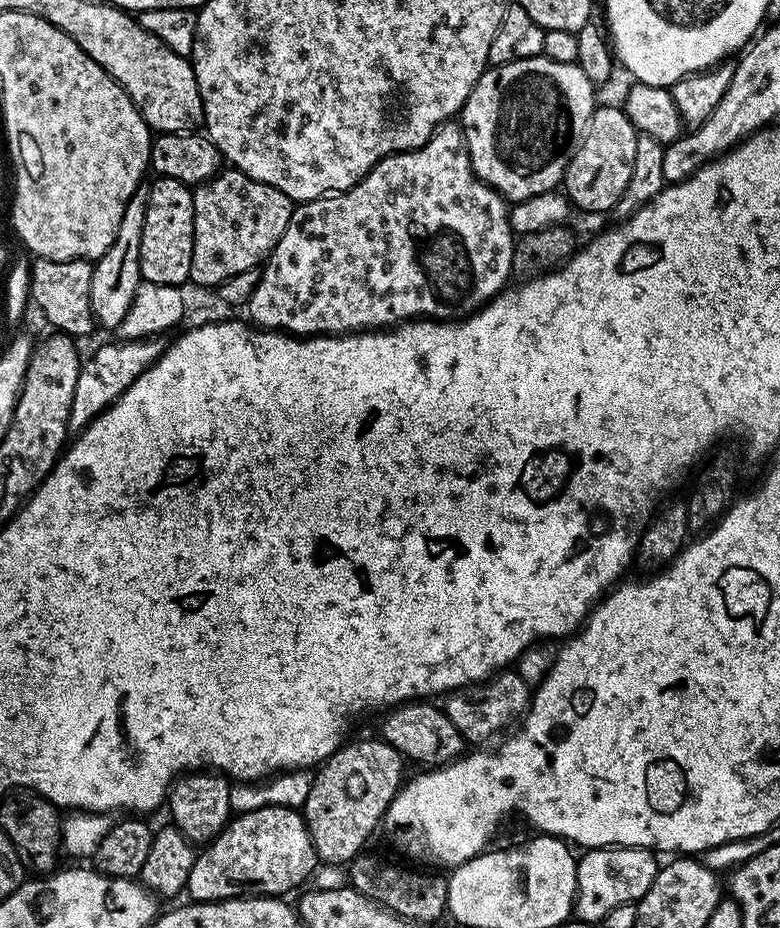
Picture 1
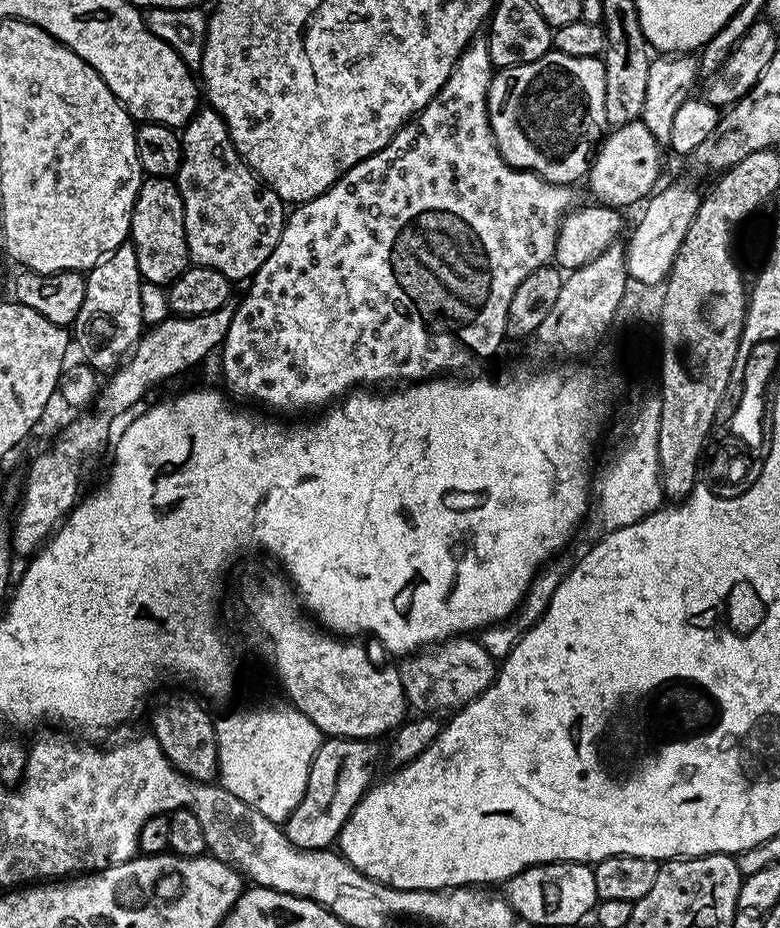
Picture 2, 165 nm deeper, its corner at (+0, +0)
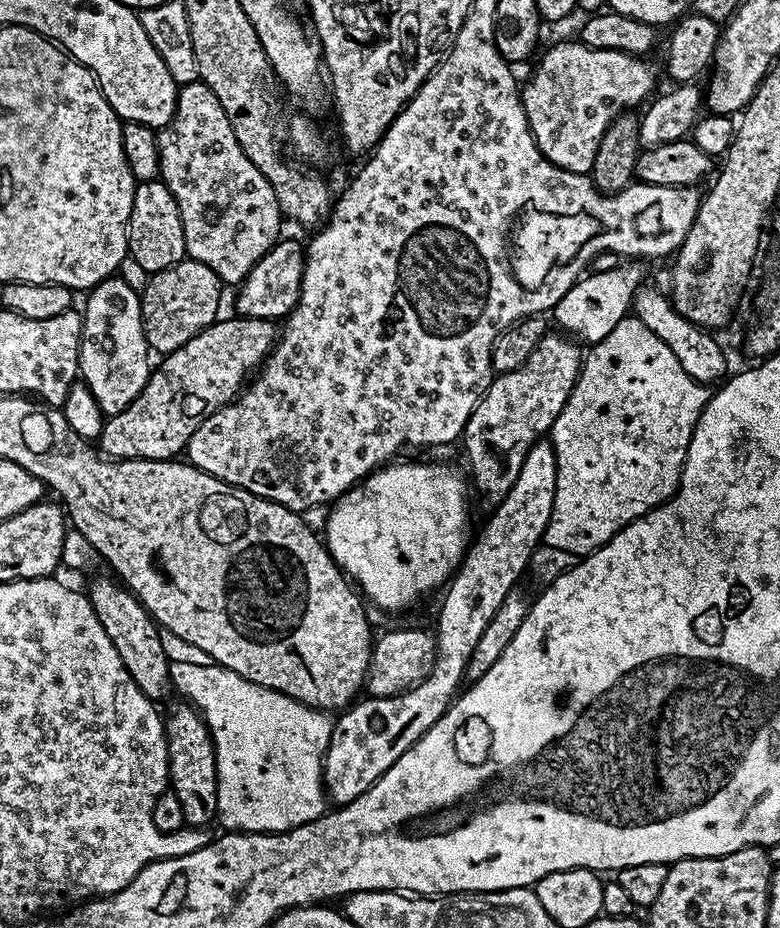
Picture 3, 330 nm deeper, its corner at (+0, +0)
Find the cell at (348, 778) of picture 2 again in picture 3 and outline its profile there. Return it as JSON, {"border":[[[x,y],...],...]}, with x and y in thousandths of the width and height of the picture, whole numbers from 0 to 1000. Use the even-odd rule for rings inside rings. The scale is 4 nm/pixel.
{"border":[[[694,472],[674,489],[659,524],[637,542],[641,544],[632,550],[615,579],[606,586],[604,583],[568,639],[564,665],[556,676],[559,705],[546,732],[509,750],[463,753],[429,773],[421,811],[415,815],[415,847],[427,867],[440,869],[469,856],[574,766],[596,736],[600,711],[613,696],[613,688],[618,688],[618,679],[623,679],[628,666],[644,653],[644,644],[663,633],[662,624],[678,615],[681,599],[694,588],[705,550],[710,550],[712,527],[713,490],[706,473]]]}

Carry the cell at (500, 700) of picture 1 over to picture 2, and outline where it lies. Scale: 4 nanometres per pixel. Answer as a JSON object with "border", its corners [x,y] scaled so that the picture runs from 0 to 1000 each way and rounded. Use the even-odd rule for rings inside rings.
{"border":[[[591,683],[517,708],[510,719],[524,764],[535,763],[538,769],[565,769],[573,763],[588,765],[613,753],[636,733],[638,711],[622,700],[614,689]]]}

